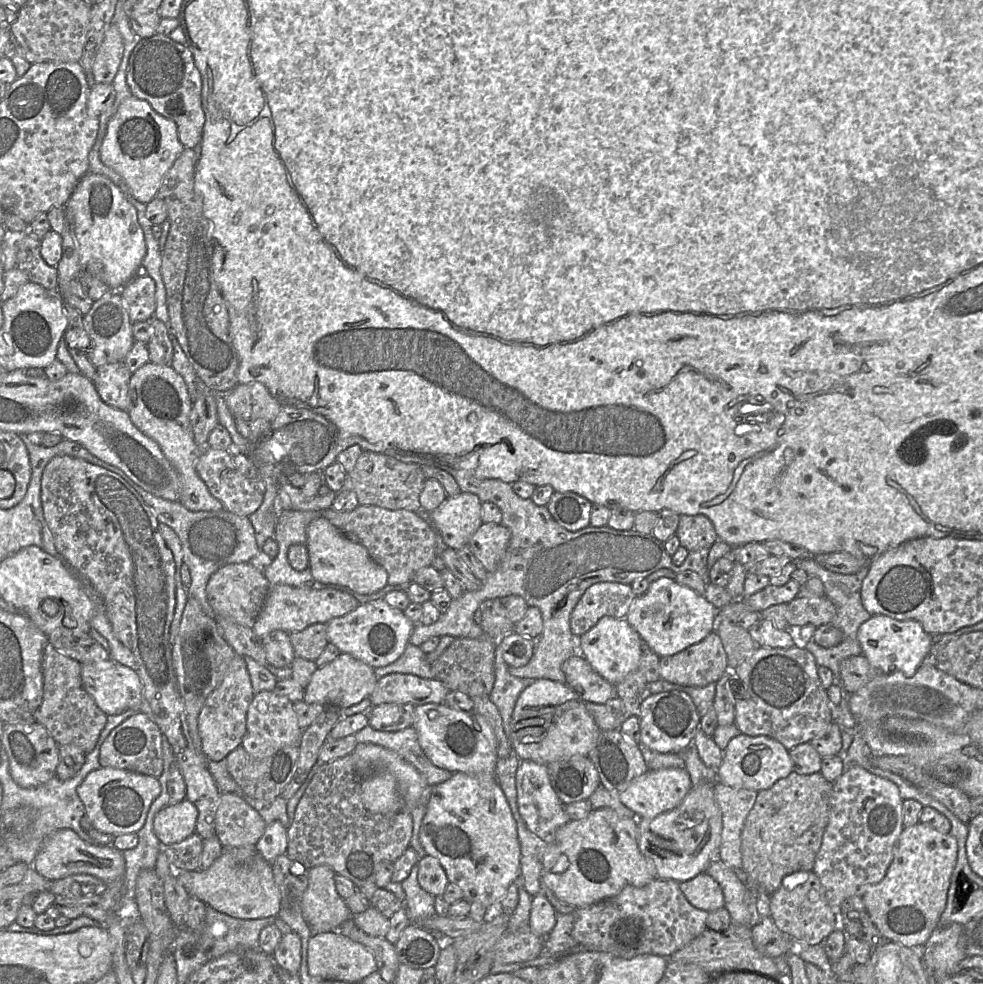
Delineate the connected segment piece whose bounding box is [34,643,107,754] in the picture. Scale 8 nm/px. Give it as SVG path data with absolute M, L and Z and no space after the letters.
M47 643L43 651L42 673L43 701L34 721L44 726L59 746L73 745L86 754L91 752L107 722L107 715L84 690L81 664Z

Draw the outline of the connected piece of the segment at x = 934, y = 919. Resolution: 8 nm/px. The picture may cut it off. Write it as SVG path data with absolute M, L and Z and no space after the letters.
M925 823L905 827L894 847L893 860L884 876L877 884L871 885L861 896L866 912L872 922L889 941L905 947L922 947L934 929L947 904L950 879L957 861L957 839L950 833L943 834Z

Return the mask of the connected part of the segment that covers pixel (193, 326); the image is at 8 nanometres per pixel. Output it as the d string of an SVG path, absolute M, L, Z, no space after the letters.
M184 148L170 167L155 197L166 205L170 222L161 252L161 276L166 289L169 327L196 375L216 393L228 393L237 384L239 359L229 332L229 314L212 271L212 227L195 190L198 149Z

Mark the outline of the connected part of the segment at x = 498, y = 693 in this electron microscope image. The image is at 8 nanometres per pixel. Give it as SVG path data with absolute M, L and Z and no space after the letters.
M497 644L495 662L495 682L489 695L497 707L502 721L510 720L520 693L533 683L535 679L520 678L509 673L509 666L502 657L502 648Z

